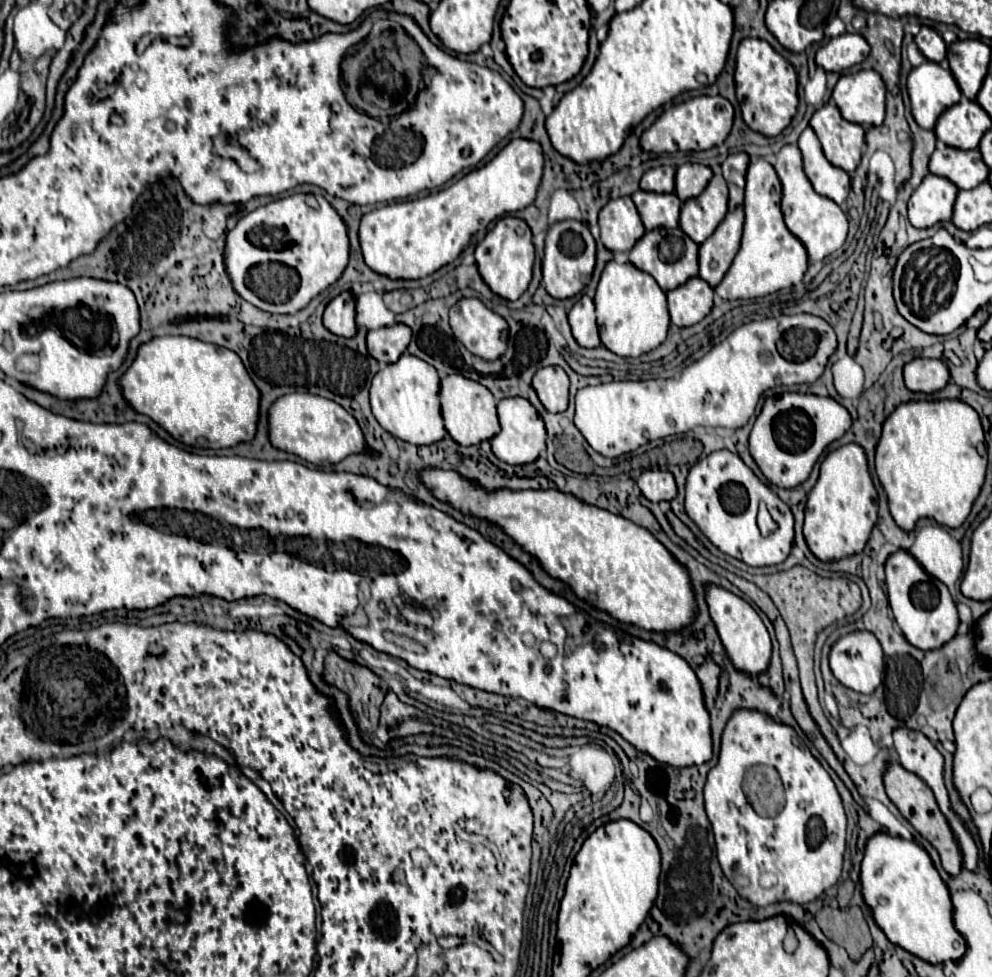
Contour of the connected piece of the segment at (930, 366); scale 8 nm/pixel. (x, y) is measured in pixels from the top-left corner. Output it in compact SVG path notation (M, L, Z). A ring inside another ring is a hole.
M914 358L904 366L904 382L912 392L934 394L942 390L950 380L948 366L934 358Z

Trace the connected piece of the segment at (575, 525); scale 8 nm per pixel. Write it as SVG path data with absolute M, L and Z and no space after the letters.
M424 470L424 474L420 476L422 476L422 482L432 490L436 498L450 502L452 506L456 506L458 510L466 514L474 514L478 518L486 518L502 526L508 536L512 536L516 542L520 542L520 546L524 546L524 550L528 550L532 556L540 560L540 564L548 570L548 574L566 582L576 592L578 598L586 600L590 606L598 610L610 612L616 620L638 624L644 630L674 632L692 624L692 620L696 618L696 604L688 584L686 568L680 566L648 530L636 526L634 522L622 516L616 516L608 510L584 504L578 498L570 494L562 494L558 490L488 492L460 478L460 474L456 472Z

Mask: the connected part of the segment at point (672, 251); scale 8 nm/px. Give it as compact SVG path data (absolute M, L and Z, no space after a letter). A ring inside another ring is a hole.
M680 228L676 230L652 230L646 232L640 242L630 250L628 260L642 272L650 274L658 286L668 292L682 286L690 276L698 274L698 244L692 242Z

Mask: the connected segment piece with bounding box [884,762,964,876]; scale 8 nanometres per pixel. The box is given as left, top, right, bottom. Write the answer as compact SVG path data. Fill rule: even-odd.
M892 762L884 774L884 786L886 792L890 796L890 800L896 804L896 808L900 810L900 814L938 850L940 860L942 860L942 868L950 874L950 876L958 876L962 870L962 850L958 846L958 840L946 820L946 816L940 812L938 802L932 794L932 790L926 786L926 782L922 778L918 778L916 774L904 770L898 762Z

